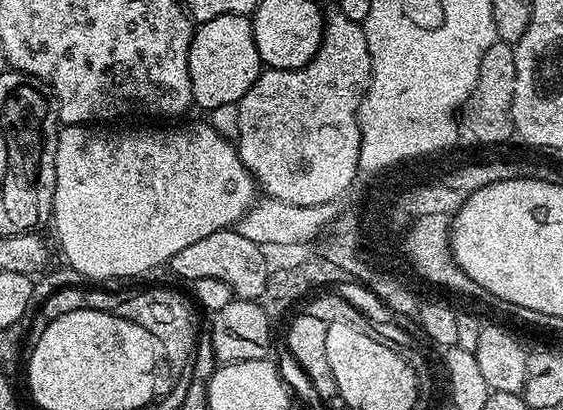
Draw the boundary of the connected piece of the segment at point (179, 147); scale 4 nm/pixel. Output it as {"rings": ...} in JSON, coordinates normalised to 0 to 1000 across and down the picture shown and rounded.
{"rings":[[[368,295],[341,298],[336,307],[313,307],[320,302],[306,302],[300,317],[220,317],[215,327],[204,327],[202,320],[192,317],[199,312],[179,312],[171,302],[151,302],[147,307],[107,307],[107,329],[99,337],[99,378],[96,380],[96,420],[99,422],[99,446],[96,449],[96,498],[92,500],[91,549],[99,549],[99,580],[107,588],[107,610],[114,617],[114,629],[137,659],[142,668],[151,668],[156,683],[185,683],[178,678],[242,678],[247,668],[256,668],[261,659],[270,659],[275,649],[290,651],[309,624],[309,615],[330,605],[336,595],[345,595],[345,585],[359,585],[359,576],[373,576],[373,566],[387,566],[417,554],[421,537],[428,532],[451,500],[458,483],[458,456],[448,434],[444,417],[430,400],[426,371],[407,339],[396,337],[377,305]]]}

